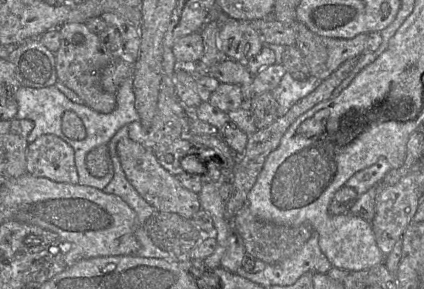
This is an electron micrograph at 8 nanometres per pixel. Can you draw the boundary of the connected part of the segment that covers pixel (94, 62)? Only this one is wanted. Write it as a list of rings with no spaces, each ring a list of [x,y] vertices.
[[[65,23],[59,31],[60,48],[55,53],[58,80],[74,91],[87,107],[99,113],[111,113],[116,107],[116,94],[108,93],[103,89],[101,73],[115,55],[101,45],[98,35],[92,33],[85,23]]]

